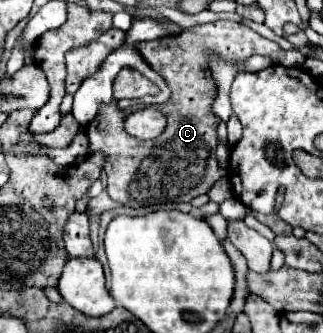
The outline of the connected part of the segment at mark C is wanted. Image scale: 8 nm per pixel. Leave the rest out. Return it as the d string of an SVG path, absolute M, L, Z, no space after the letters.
M229 19L195 25L185 29L181 35L167 35L155 41L145 41L139 47L139 53L143 59L147 59L147 65L151 65L151 69L155 69L167 81L171 89L169 101L161 105L161 111L167 117L167 129L159 139L137 141L123 131L123 121L129 111L119 109L117 105L103 105L91 125L85 127L89 137L89 151L75 161L75 165L79 165L85 157L103 153L103 171L107 173L109 181L109 197L133 209L163 203L189 203L193 197L207 193L219 179L229 177L229 171L223 169L215 157L217 125L221 119L211 111L211 105L217 99L217 85L211 75L205 75L211 71L207 57L209 53L217 53L227 63L237 65L239 71L247 71L241 67L241 63L251 55L267 55L273 59L273 63L283 67L303 67L307 59L301 51L281 49L275 41L261 37L251 27Z

